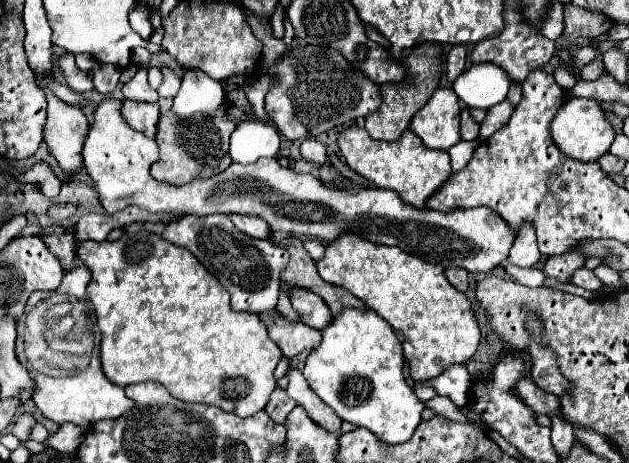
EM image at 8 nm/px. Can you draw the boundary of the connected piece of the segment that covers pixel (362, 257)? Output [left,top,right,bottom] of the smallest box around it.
[315,234,479,382]

